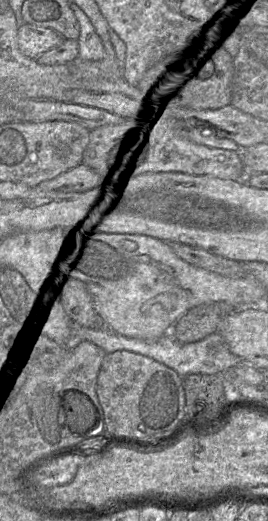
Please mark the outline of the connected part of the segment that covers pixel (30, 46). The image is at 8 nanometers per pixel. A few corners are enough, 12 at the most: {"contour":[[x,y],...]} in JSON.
{"contour":[[24,23],[18,48],[35,59],[65,40],[51,28]]}

